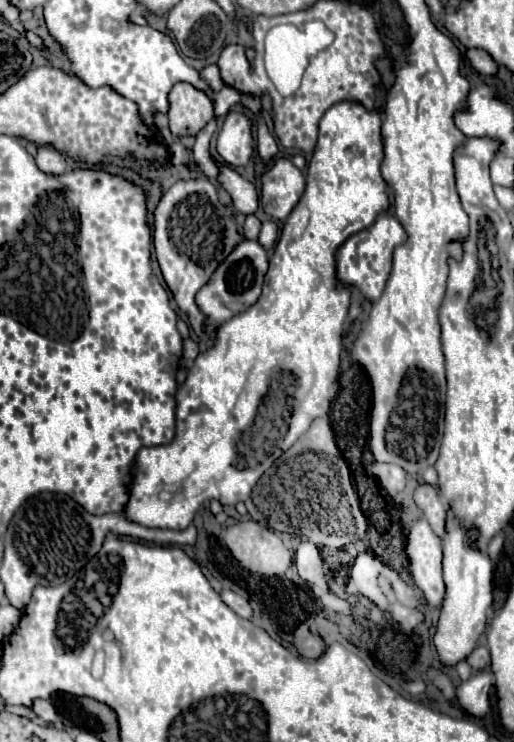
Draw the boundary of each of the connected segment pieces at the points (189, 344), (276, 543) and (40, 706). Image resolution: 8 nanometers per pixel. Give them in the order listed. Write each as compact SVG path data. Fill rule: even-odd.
M185 338L185 340L183 340L183 358L185 358L187 362L193 362L193 360L197 358L197 354L199 354L197 342L193 342L191 338Z
M247 520L227 528L225 544L239 564L263 576L283 576L291 566L291 552L267 526Z
M41 698L33 700L31 710L33 710L43 722L55 722L55 720L57 720L57 710L53 708L53 704L51 704L49 700L41 700Z

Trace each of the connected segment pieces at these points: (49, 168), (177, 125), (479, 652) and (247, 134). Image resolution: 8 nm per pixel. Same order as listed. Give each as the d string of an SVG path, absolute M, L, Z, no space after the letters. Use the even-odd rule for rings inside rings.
M41 146L37 152L37 166L47 174L63 174L67 170L67 162L61 152L53 146Z
M181 82L169 92L167 116L173 136L195 136L213 118L213 102L191 84Z
M477 646L477 648L473 650L473 654L467 658L467 662L469 662L469 666L471 666L473 670L477 670L477 672L489 670L489 664L491 664L489 650L483 648L483 646Z
M229 112L217 138L217 150L225 164L245 166L253 154L251 118L243 112Z

